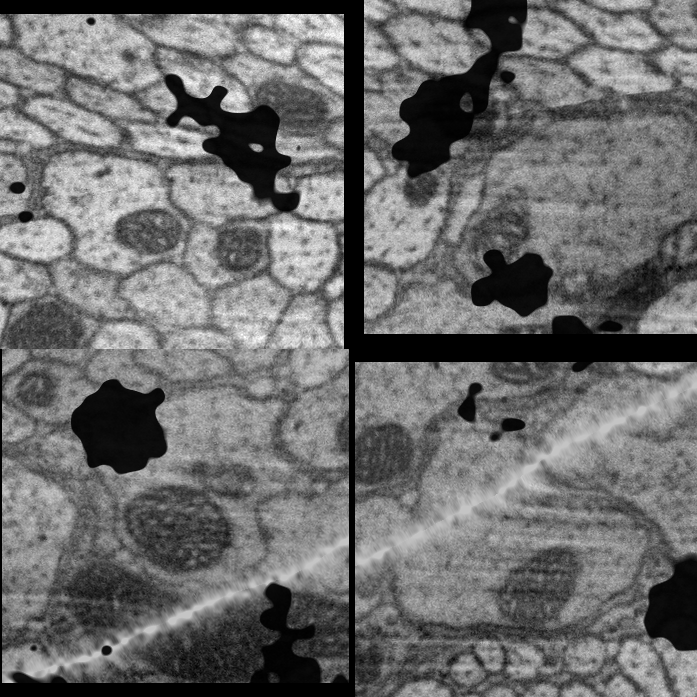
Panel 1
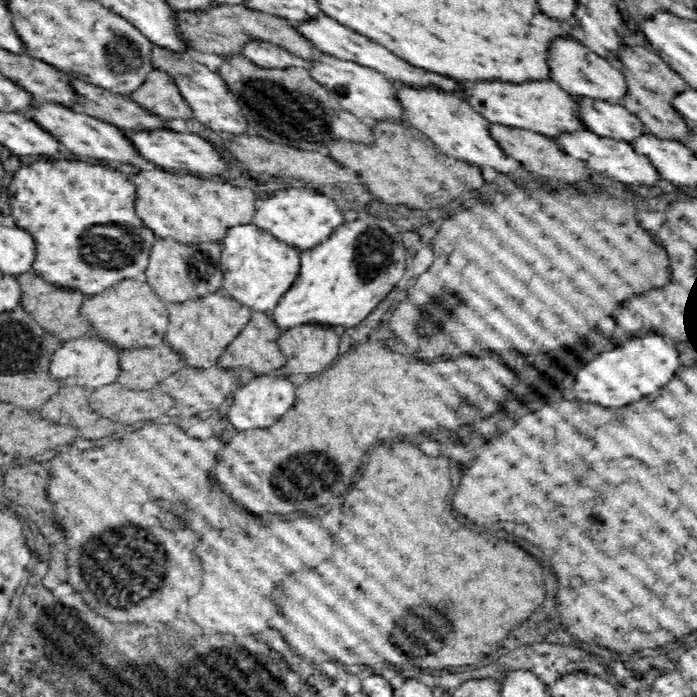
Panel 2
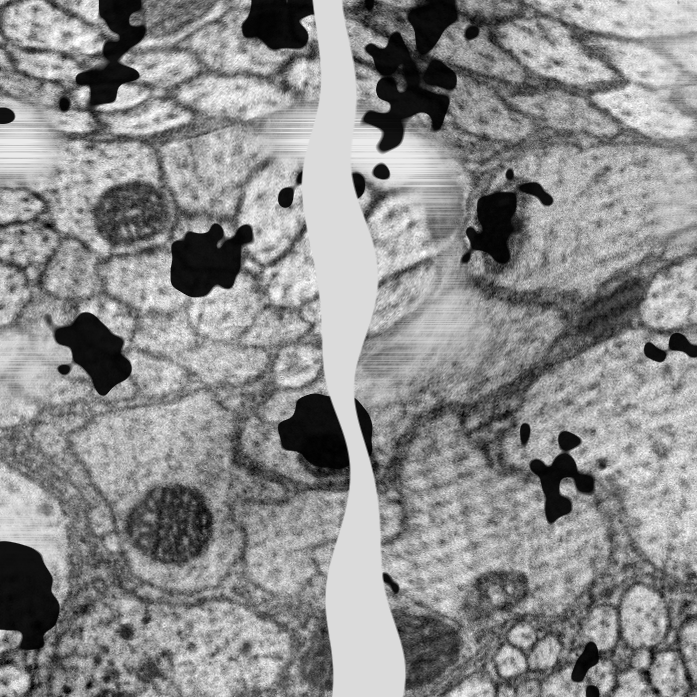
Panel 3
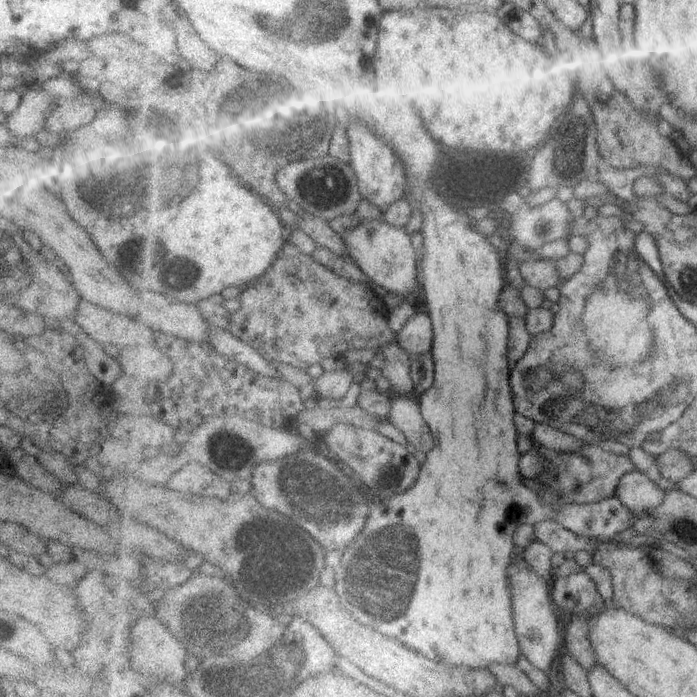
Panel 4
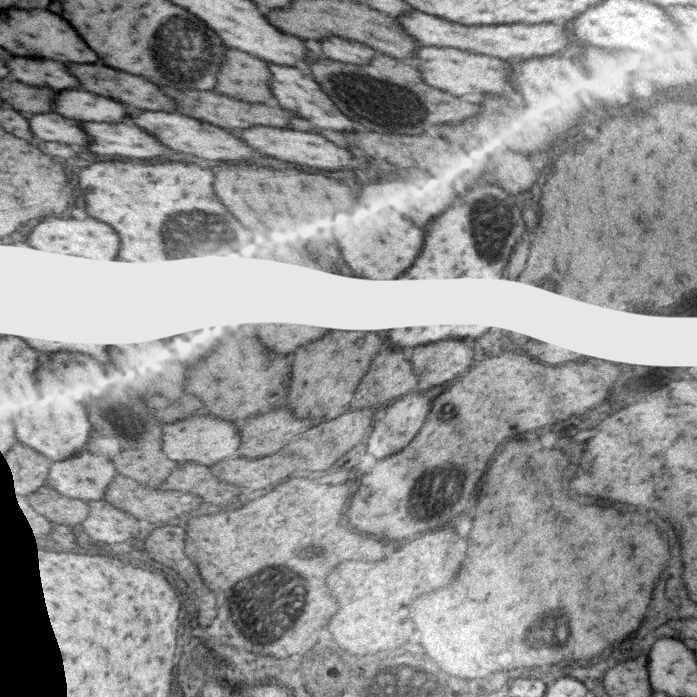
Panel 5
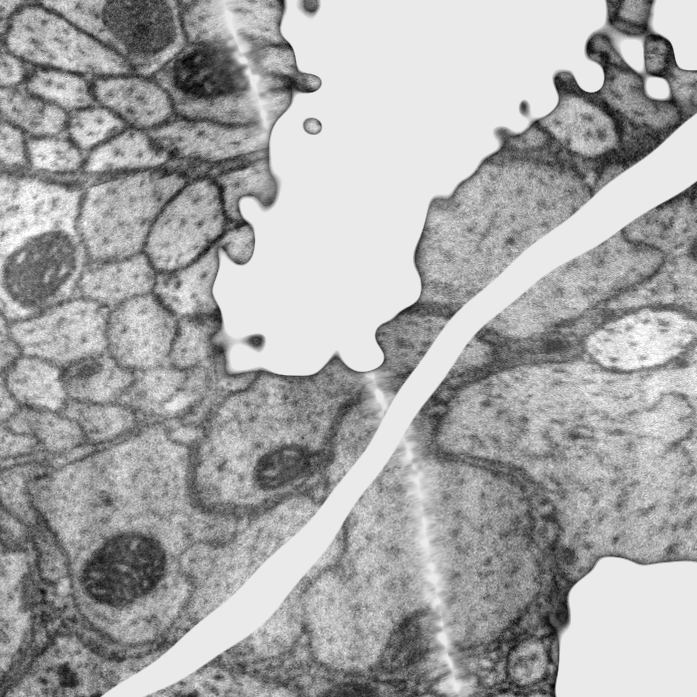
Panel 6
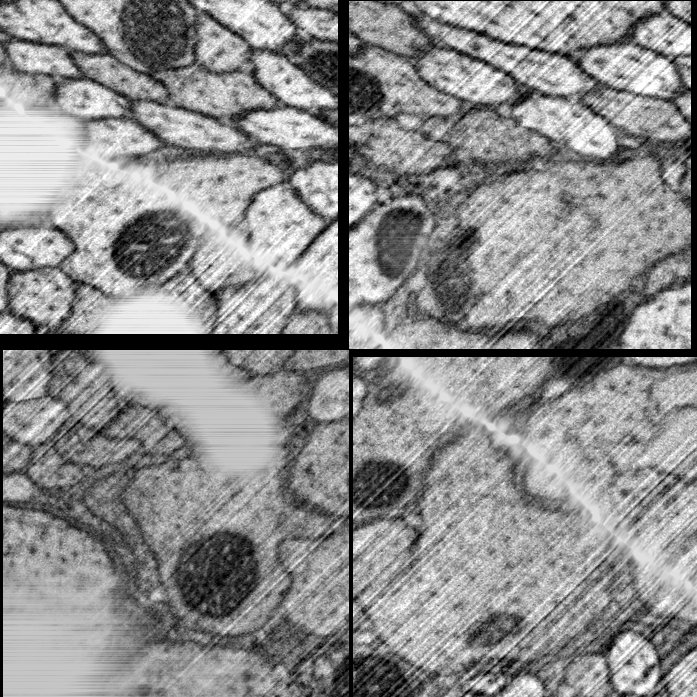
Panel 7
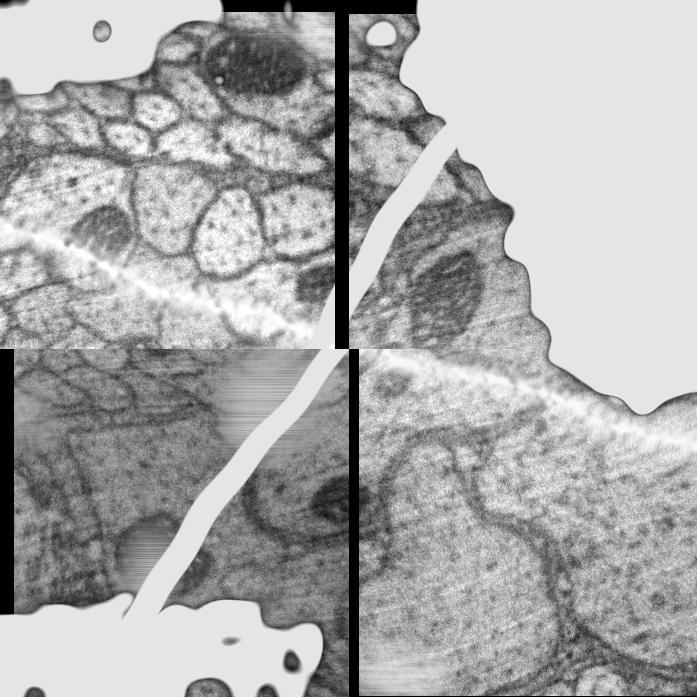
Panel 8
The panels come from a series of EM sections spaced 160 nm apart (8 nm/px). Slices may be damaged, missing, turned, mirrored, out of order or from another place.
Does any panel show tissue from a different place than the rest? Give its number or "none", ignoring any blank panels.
4

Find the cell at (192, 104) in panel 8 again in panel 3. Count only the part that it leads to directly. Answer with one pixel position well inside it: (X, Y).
(168, 67)

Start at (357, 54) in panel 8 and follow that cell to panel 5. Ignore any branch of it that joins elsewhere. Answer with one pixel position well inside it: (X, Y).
(241, 23)

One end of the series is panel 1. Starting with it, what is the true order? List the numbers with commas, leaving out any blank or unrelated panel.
1, 2, 5, 7, 3, 6, 8

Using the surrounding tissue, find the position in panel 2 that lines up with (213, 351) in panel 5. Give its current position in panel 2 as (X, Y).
(99, 292)

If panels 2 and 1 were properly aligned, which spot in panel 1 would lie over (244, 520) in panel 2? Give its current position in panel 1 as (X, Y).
(304, 486)

